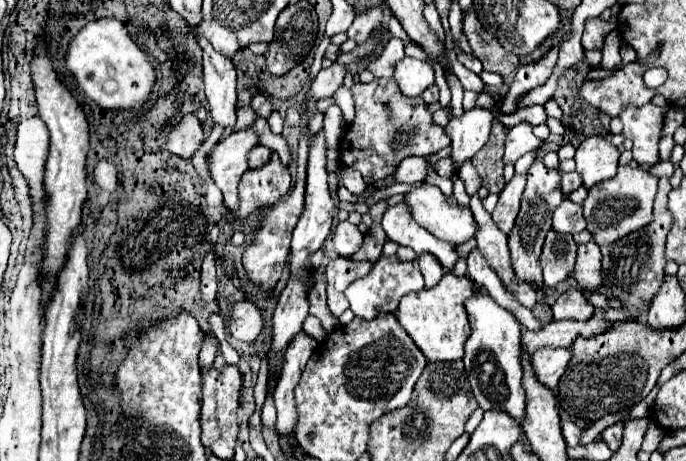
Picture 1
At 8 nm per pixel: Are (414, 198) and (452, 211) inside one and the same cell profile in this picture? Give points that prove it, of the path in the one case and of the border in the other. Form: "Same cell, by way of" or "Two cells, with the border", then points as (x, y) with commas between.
Same cell, by way of (433, 206)

